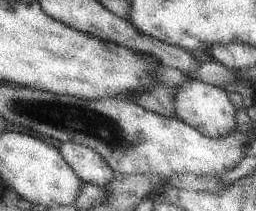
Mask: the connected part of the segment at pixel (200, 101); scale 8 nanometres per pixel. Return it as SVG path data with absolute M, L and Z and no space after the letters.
M195 78L192 81L189 79L174 88L175 118L177 115L178 121L190 125L192 129L196 129L208 137L224 137L236 129L237 109L234 107L234 103L228 99L228 93L224 88L204 83Z

